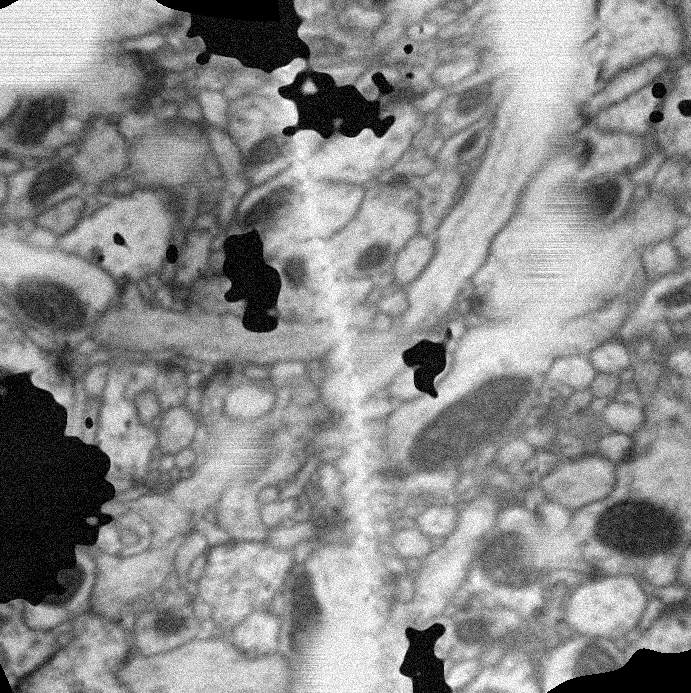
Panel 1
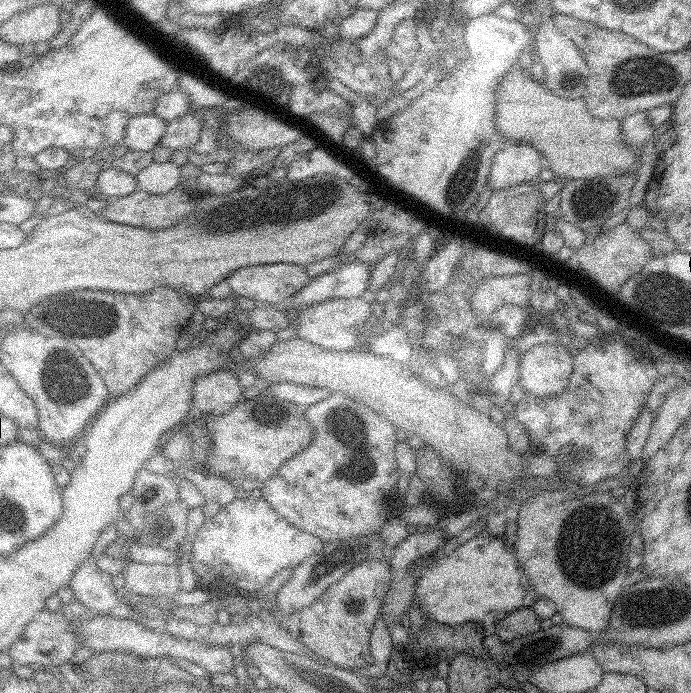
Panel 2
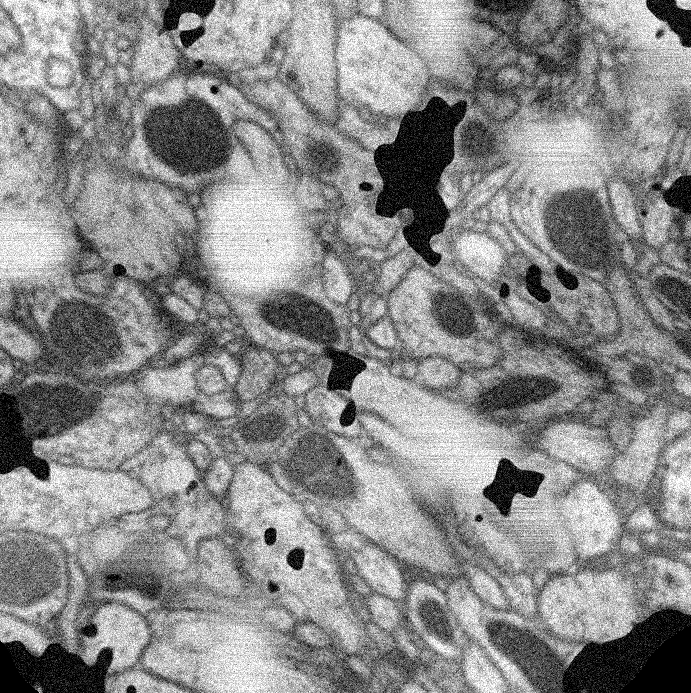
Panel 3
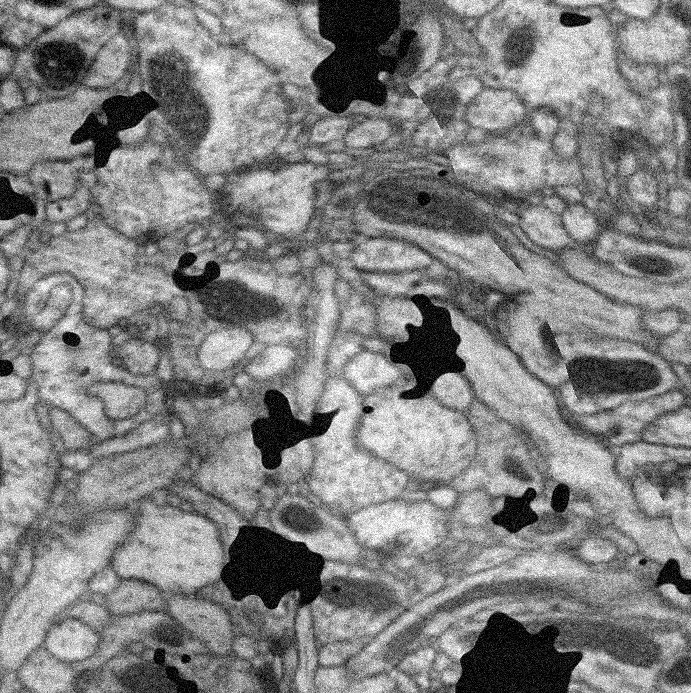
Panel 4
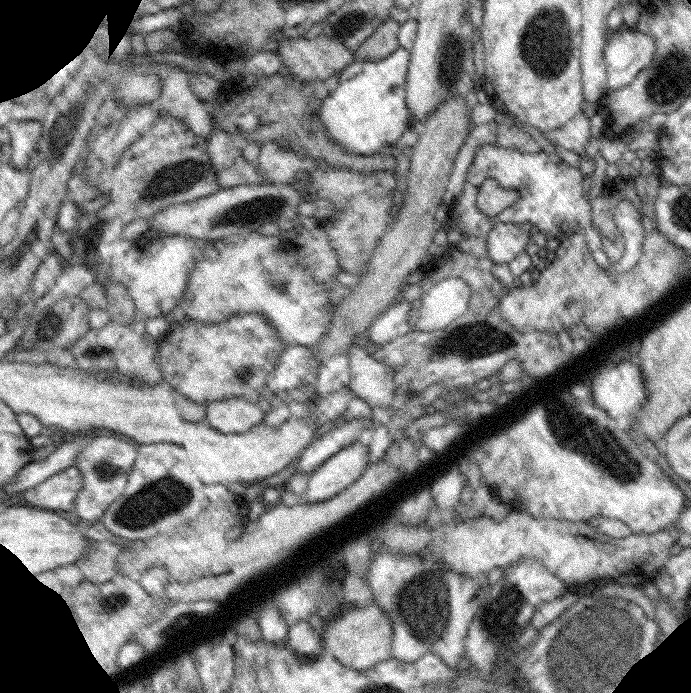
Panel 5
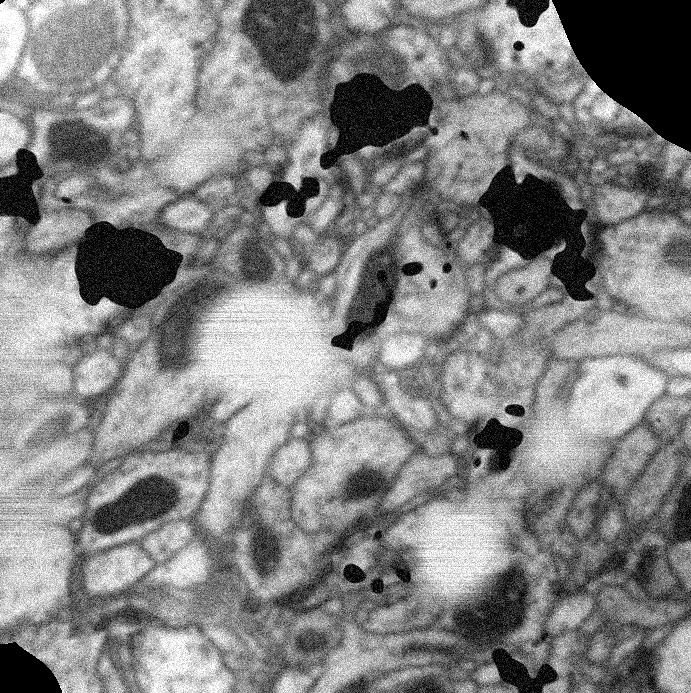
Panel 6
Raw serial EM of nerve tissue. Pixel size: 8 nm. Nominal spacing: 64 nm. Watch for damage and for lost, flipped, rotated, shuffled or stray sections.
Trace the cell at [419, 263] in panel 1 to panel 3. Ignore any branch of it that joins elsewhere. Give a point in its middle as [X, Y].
[438, 371]

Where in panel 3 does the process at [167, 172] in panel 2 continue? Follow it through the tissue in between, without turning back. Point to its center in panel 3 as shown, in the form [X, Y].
[377, 569]

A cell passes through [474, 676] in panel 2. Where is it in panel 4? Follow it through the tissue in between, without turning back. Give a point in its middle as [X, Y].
[208, 623]

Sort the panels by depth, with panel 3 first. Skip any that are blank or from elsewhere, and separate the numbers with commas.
3, 6, 4, 5, 1, 2

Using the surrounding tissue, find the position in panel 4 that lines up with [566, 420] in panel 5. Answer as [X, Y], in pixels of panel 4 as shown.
[190, 131]

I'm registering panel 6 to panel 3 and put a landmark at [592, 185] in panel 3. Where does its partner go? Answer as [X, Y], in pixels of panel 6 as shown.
[532, 628]

